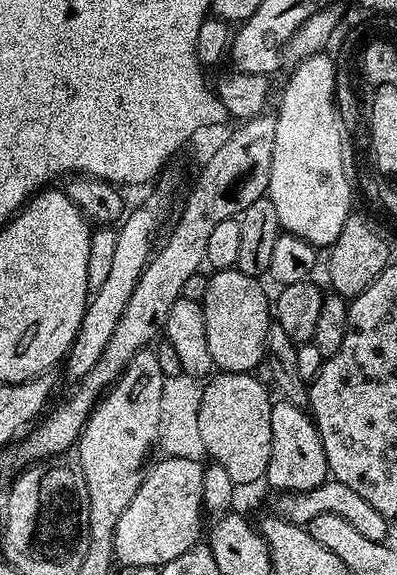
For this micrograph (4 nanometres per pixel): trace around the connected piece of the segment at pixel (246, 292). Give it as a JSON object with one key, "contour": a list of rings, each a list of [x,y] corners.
{"contour":[[[236,267],[217,270],[209,276],[203,301],[207,346],[214,365],[222,372],[252,373],[254,366],[265,359],[265,339],[271,323],[271,300],[265,297],[258,281],[238,272]]]}

